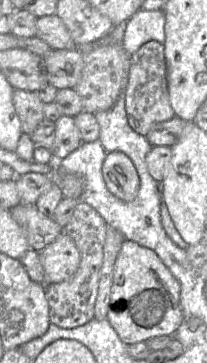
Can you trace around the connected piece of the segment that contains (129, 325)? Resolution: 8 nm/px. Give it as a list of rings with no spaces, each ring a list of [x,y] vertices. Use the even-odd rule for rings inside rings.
[[[125,240],[114,264],[107,320],[126,345],[146,341],[157,336],[173,336],[183,320],[180,289],[178,280],[154,251],[140,246],[134,241]]]

